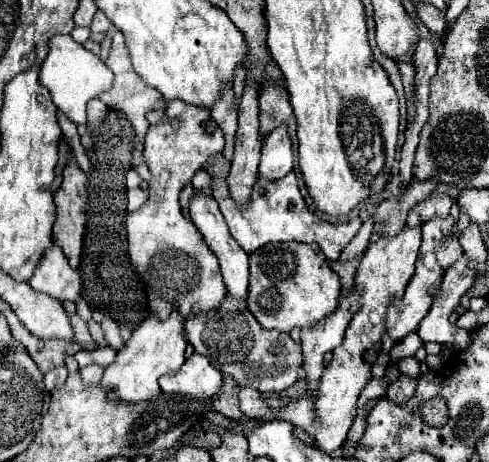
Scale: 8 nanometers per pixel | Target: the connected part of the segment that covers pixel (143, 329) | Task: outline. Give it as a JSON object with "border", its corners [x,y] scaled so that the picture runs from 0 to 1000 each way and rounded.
{"border":[[[356,671],[344,693],[323,693],[315,680],[307,680],[274,719],[270,732],[258,740],[254,758],[241,762],[237,784],[217,792],[213,814],[204,823],[204,835],[221,844],[221,861],[254,874],[278,874],[294,866],[315,866],[327,853],[323,818],[360,805],[376,788],[376,758],[380,758],[380,732],[376,732],[376,688]]]}

